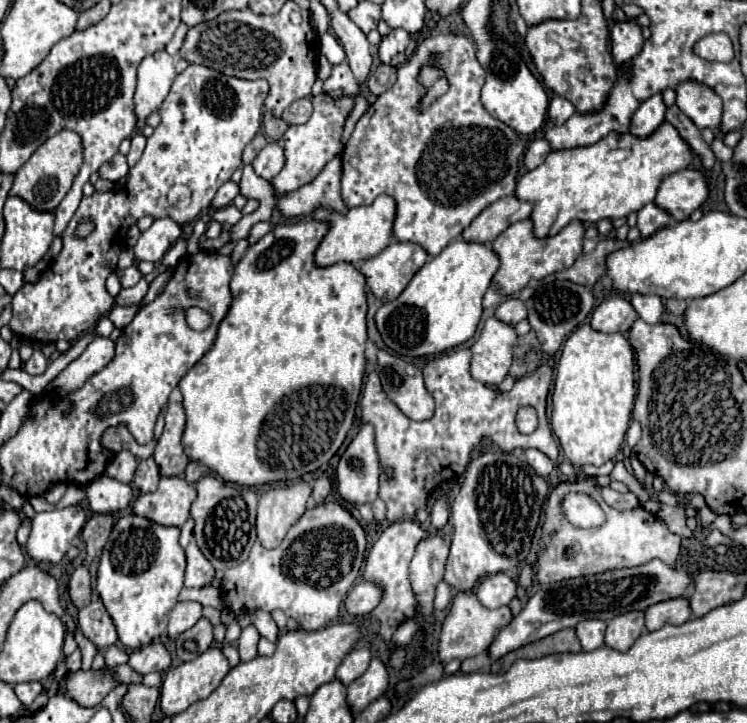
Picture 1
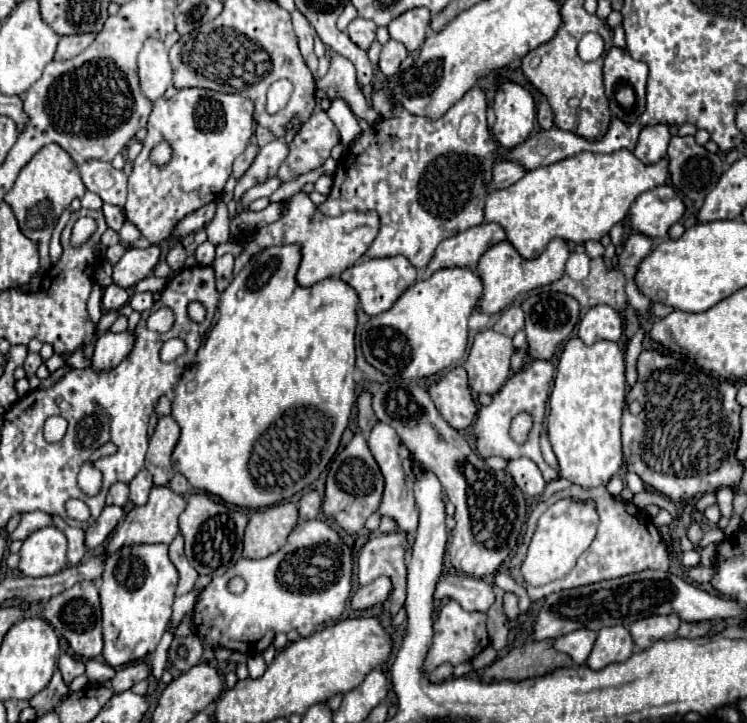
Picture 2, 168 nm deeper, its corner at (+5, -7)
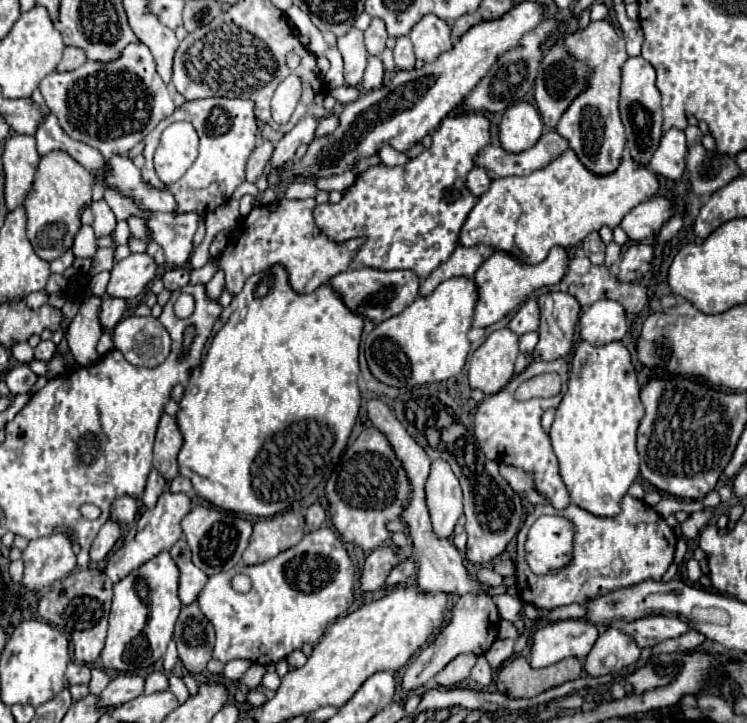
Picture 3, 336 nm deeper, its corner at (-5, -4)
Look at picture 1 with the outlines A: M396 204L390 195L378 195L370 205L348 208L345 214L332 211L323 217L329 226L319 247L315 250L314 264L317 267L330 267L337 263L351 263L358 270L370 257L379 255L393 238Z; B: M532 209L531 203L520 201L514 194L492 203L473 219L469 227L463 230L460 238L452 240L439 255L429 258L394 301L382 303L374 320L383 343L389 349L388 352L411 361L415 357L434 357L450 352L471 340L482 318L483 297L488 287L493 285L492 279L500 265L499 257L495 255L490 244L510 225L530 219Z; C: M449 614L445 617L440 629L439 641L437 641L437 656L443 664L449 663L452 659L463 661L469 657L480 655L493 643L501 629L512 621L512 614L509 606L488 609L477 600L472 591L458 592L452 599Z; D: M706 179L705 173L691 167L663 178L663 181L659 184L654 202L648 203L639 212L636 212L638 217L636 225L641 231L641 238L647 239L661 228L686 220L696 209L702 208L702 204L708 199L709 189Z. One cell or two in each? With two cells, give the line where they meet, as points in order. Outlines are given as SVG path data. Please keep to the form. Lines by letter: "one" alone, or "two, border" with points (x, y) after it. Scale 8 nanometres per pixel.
A: one
B: two, border (460, 238), (469, 242), (480, 242), (489, 245)
C: one
D: two, border (654, 201), (669, 215), (673, 222)

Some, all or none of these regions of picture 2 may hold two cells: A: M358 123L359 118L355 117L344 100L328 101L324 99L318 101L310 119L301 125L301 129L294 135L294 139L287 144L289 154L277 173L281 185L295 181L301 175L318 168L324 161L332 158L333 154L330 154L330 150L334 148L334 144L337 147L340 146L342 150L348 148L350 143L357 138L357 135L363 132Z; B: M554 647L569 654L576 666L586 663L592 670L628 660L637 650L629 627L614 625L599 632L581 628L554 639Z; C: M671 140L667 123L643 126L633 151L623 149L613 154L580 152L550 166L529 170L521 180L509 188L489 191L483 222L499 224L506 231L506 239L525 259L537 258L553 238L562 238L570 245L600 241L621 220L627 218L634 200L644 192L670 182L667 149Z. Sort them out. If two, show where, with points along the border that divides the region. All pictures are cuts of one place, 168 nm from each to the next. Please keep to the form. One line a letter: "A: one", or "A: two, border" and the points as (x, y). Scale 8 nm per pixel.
A: two, border (331, 101), (326, 111), (337, 129), (340, 145)
B: two, border (597, 633), (595, 642), (585, 662)
C: two, border (632, 152), (646, 163), (652, 163), (664, 156), (666, 157)

